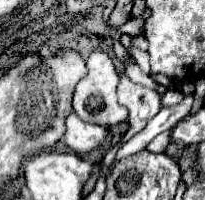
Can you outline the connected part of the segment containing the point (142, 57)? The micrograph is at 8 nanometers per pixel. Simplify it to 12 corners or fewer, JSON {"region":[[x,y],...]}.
{"region":[[131,48],[131,56],[145,74],[149,70],[149,54],[139,48]]}

